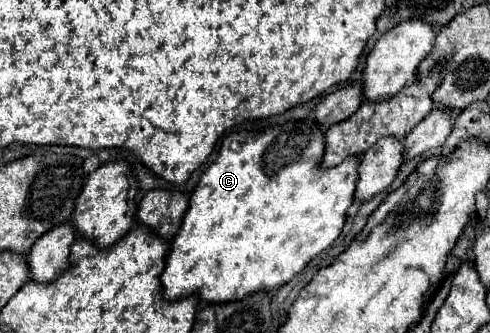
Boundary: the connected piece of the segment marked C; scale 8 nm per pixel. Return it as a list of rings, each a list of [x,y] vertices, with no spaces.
[[[314,116],[306,120],[288,120],[260,132],[230,132],[222,140],[216,162],[202,174],[190,196],[190,208],[172,242],[166,268],[160,276],[164,298],[184,298],[200,294],[206,302],[230,302],[252,294],[254,290],[272,290],[290,282],[304,266],[326,250],[340,234],[346,222],[346,210],[354,202],[360,158],[350,156],[340,166],[322,168],[324,132]]]

